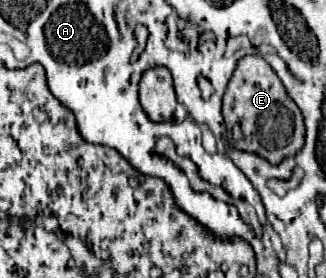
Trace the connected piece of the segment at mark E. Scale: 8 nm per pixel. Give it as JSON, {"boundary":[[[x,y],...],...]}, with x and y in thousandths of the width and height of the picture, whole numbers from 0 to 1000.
{"boundary":[[[761,198],[724,227],[681,356],[681,414],[693,464],[712,478],[712,529],[785,550],[828,586],[859,586],[871,565],[914,550],[933,522],[926,406],[804,205]]]}

